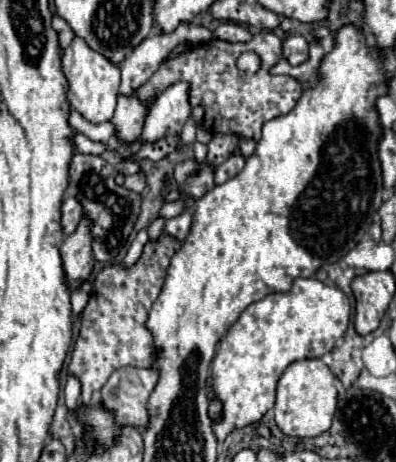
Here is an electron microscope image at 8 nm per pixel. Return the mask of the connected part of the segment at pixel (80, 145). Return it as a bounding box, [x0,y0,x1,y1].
[73,133,107,155]

